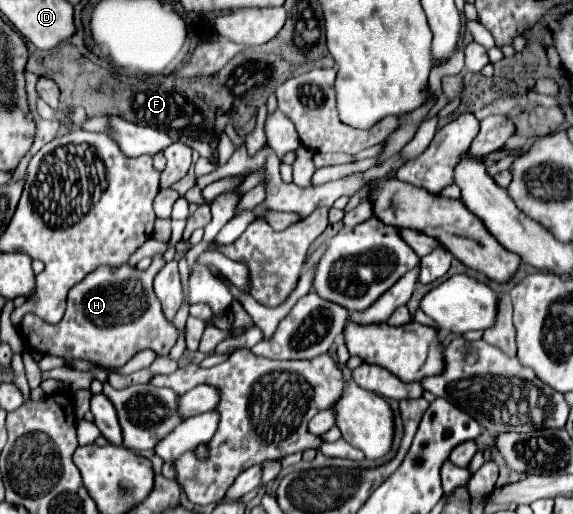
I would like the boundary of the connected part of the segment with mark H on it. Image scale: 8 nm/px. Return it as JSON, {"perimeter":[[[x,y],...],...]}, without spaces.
{"perimeter":[[[121,264],[119,268],[107,268],[101,266],[95,272],[91,272],[85,280],[81,280],[77,286],[69,290],[67,298],[67,312],[59,324],[49,324],[41,320],[35,314],[27,314],[21,322],[21,338],[29,352],[39,354],[53,354],[63,358],[83,358],[91,362],[99,362],[107,368],[119,368],[127,364],[137,352],[141,350],[153,350],[155,354],[169,354],[169,350],[175,346],[179,338],[179,330],[173,322],[165,320],[161,312],[161,304],[153,292],[153,276],[159,270],[153,268],[153,264],[147,270],[137,270],[135,266]]]}

